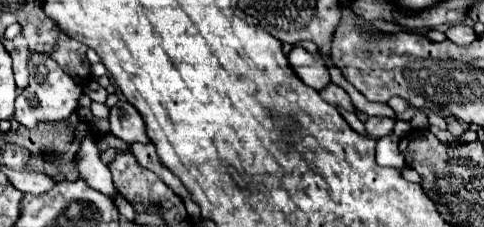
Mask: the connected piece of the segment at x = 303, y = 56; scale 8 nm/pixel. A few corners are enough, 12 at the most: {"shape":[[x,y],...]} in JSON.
{"shape":[[304,47],[288,53],[290,67],[312,89],[332,83],[320,53]]}

